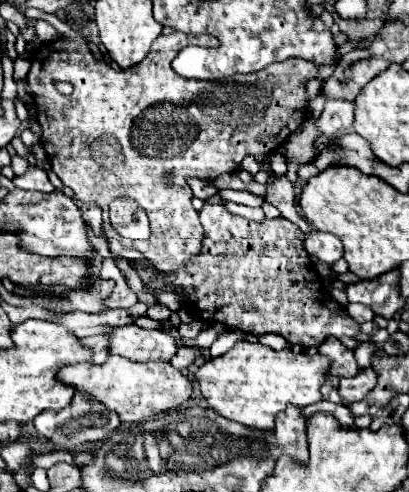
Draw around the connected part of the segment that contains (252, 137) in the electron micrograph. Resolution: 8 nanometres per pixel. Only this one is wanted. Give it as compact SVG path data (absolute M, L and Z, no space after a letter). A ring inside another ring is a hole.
M173 32L171 36L159 36L163 40L163 44L155 46L155 54L149 54L145 58L145 64L139 64L131 70L113 70L107 62L103 60L97 60L93 56L93 52L89 50L87 42L83 38L75 38L75 40L65 40L65 38L59 38L59 40L53 40L49 44L43 44L41 50L33 56L31 60L31 70L29 70L29 76L27 76L27 82L29 86L33 88L33 96L35 96L35 106L37 106L37 120L43 128L43 146L45 146L45 152L47 152L47 158L49 162L53 164L53 172L59 176L59 180L69 186L75 196L83 202L97 202L101 208L103 208L103 228L105 228L105 234L107 238L117 238L121 240L121 236L115 232L115 228L109 224L109 204L119 198L119 196L129 196L133 200L137 200L141 204L141 208L145 208L147 216L149 216L149 222L151 222L151 236L149 236L149 260L161 270L161 272L171 272L171 270L177 270L179 266L183 266L189 258L193 258L195 254L201 252L201 240L203 240L203 228L201 228L201 222L199 222L199 214L197 210L191 208L191 198L193 198L193 192L187 184L189 178L199 178L199 180L215 180L217 176L221 176L223 172L235 172L241 168L241 160L245 156L267 156L271 154L273 150L277 150L281 144L285 144L289 140L289 136L301 126L301 122L305 120L305 110L307 110L307 96L305 96L305 86L311 78L315 78L315 72L317 72L317 66L315 64L309 64L311 66L311 72L303 72L303 68L297 72L291 72L291 66L289 66L289 78L283 74L281 82L279 84L271 84L269 78L265 80L249 80L249 78L239 78L235 84L221 84L221 82L209 82L209 80L187 80L187 78L181 78L173 72L171 68L171 60L173 56L189 46L189 44L197 44L197 46L219 46L219 40L209 36L209 34L203 34L203 36L191 36L191 34L181 34L181 32ZM53 82L71 82L73 84L73 94L71 96L63 96L61 92L57 92L53 88Z

